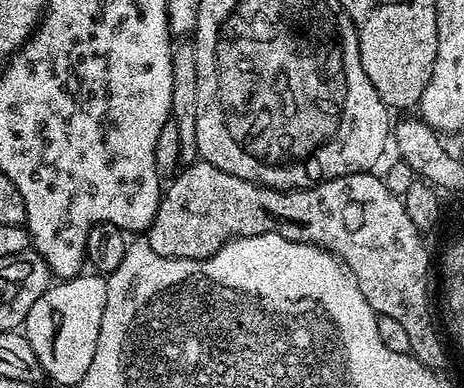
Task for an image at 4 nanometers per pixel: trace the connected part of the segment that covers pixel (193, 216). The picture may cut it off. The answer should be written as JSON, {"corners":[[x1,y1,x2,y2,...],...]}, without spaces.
{"corners":[[206,162,186,165,166,185,159,201,159,209,150,228,145,233,149,246,170,260,208,260,217,250,221,250,230,240,238,236,260,236,275,232,281,238,289,238,302,244,316,244,326,252,342,260,357,278,365,302,375,313,394,318,409,334,410,353,430,368,442,369,447,356,431,317,431,256,423,245,420,229,409,222,402,199,386,189,384,181,371,172,354,172,348,176,338,176,332,180,321,180,305,188,267,188,252,180,237,178,217,170,217,166]]}

